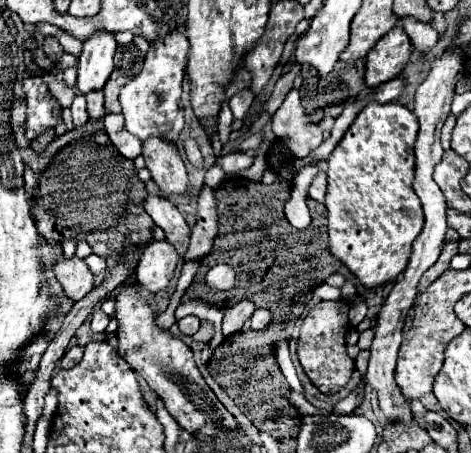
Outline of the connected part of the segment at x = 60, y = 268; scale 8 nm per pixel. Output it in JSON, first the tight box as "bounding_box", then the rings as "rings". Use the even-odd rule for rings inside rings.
{"bounding_box":[54,255,94,301],"rings":[[[58,255],[54,261],[54,273],[56,273],[56,279],[62,285],[66,297],[72,301],[80,301],[86,293],[90,293],[94,289],[90,269],[76,255],[72,259]]]}

